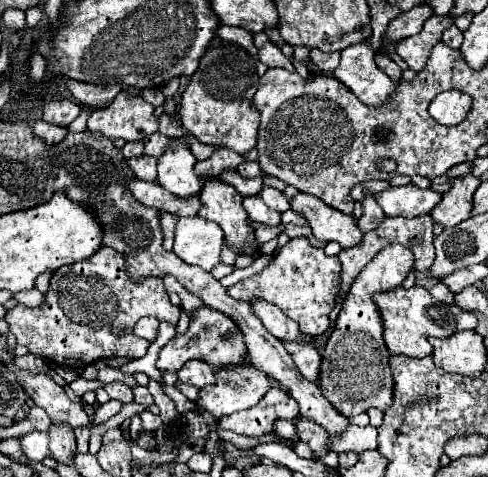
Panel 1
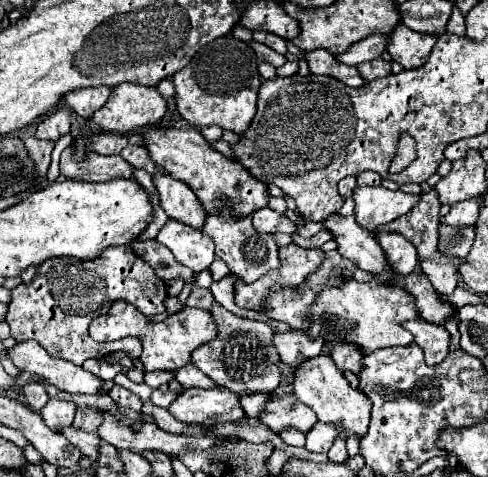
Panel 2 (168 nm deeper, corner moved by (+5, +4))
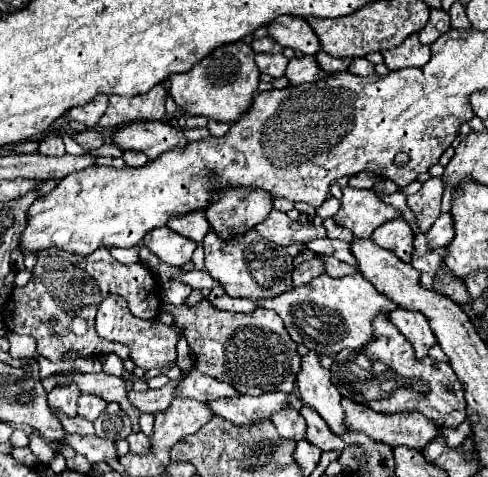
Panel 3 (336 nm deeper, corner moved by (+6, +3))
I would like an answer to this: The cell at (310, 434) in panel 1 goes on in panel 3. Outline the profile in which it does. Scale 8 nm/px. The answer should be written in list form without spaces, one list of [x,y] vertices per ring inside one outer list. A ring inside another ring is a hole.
[[[264,393],[258,397],[232,397],[232,399],[216,399],[206,403],[212,409],[212,415],[228,419],[236,425],[252,425],[254,421],[270,419],[272,413],[282,409],[300,409],[302,401],[294,393]]]

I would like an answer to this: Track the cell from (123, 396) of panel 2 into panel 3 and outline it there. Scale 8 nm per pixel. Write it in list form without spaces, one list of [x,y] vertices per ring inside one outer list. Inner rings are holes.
[[[182,371],[180,379],[172,379],[170,383],[166,383],[164,387],[160,389],[154,389],[154,391],[130,391],[128,399],[132,401],[132,405],[142,411],[142,413],[158,413],[158,411],[164,411],[168,409],[168,405],[172,405],[174,397],[176,397],[176,385],[188,375],[188,371]]]

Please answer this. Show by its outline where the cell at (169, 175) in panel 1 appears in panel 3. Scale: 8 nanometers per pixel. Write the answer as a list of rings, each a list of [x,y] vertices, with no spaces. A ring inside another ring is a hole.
[[[192,211],[184,217],[172,217],[168,221],[168,227],[172,231],[176,231],[182,237],[188,237],[196,243],[200,243],[204,239],[204,235],[210,231],[210,223],[206,221],[206,215],[200,211]]]

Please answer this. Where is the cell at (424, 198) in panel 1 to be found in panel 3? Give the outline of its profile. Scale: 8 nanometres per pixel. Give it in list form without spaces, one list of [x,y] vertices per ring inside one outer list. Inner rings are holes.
[[[344,187],[340,209],[332,219],[336,225],[350,229],[354,237],[370,239],[376,227],[394,217],[400,217],[400,213],[394,207],[382,203],[372,189]]]

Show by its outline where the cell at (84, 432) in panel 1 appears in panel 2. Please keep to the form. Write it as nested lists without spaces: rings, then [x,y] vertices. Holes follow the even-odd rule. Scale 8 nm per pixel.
[[[77,408],[73,428],[83,430],[83,432],[95,432],[97,424],[101,424],[101,420],[95,412],[97,412],[97,408]]]

